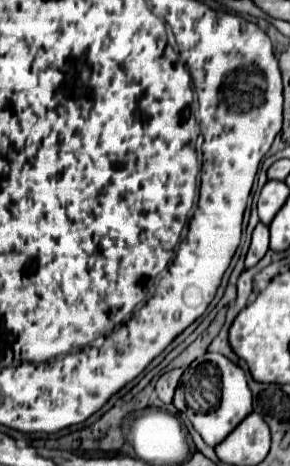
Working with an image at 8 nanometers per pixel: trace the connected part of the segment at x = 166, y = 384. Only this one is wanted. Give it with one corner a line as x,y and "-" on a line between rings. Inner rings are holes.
171,369
171,371
167,371
167,373
163,373
163,375
159,377
159,381
157,381
157,395
159,395
159,399
161,399
163,403
171,403
173,391
175,391
175,387
177,387
177,383
179,383
181,373
183,373
181,369

